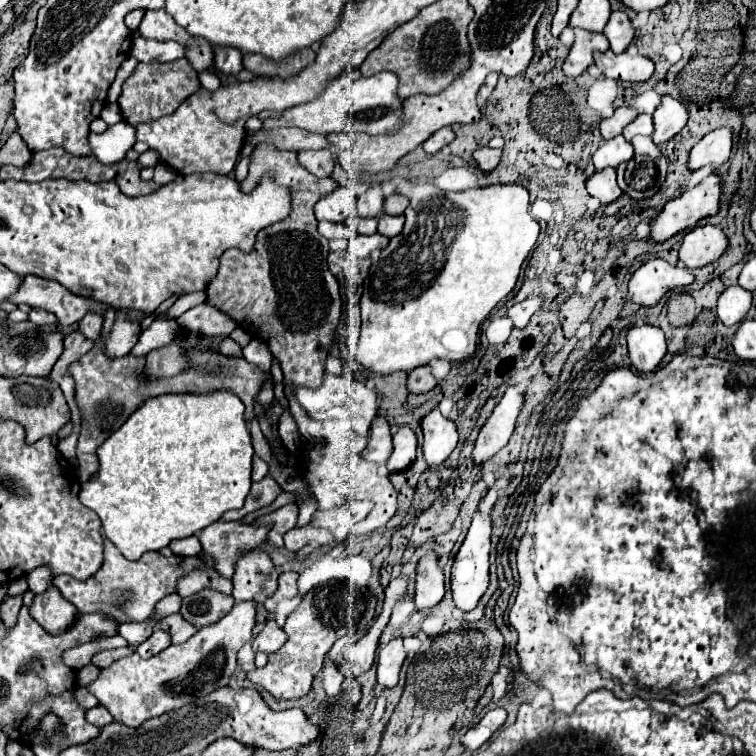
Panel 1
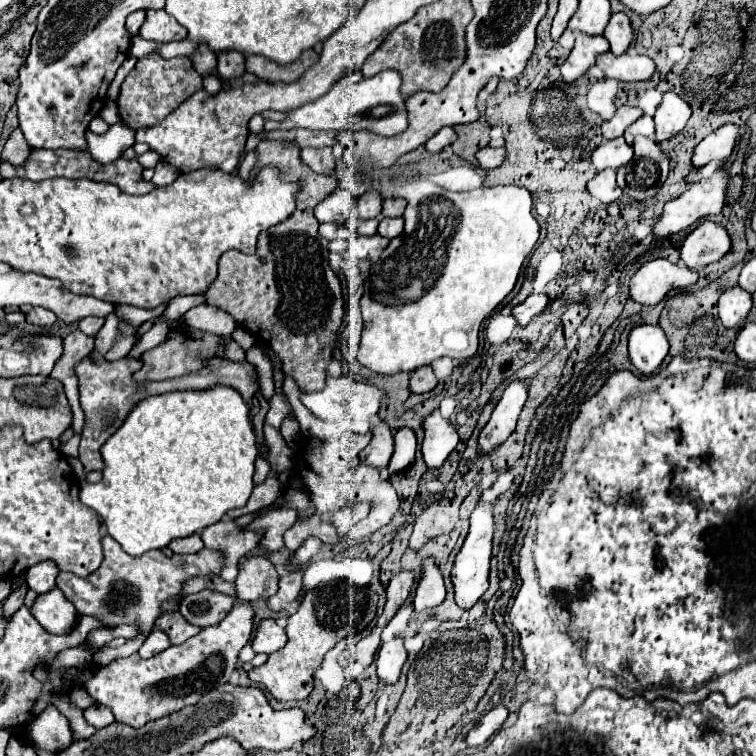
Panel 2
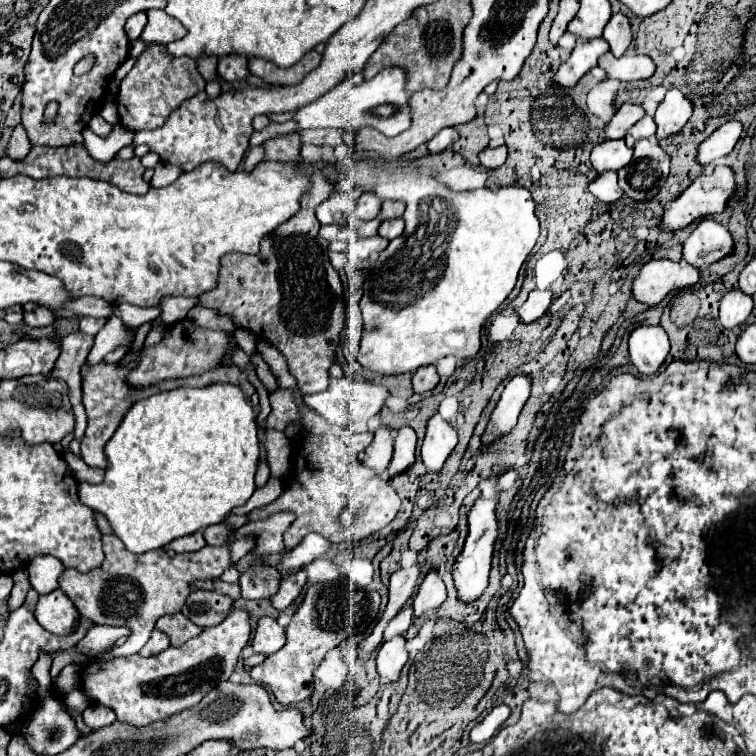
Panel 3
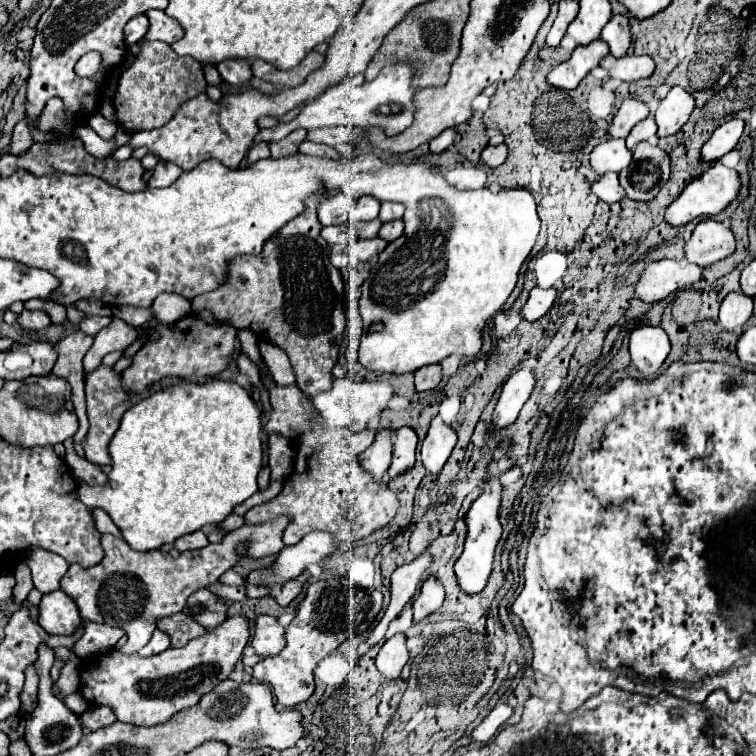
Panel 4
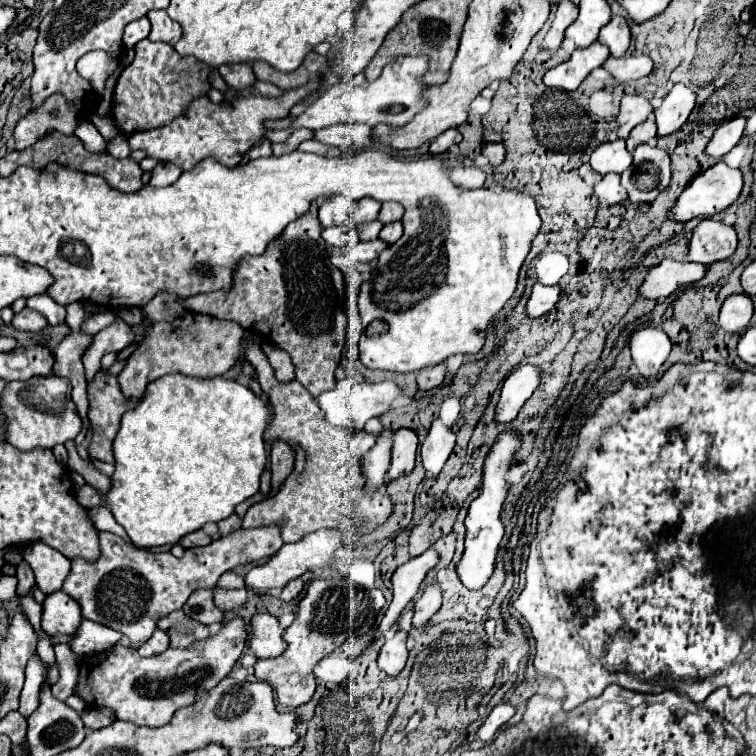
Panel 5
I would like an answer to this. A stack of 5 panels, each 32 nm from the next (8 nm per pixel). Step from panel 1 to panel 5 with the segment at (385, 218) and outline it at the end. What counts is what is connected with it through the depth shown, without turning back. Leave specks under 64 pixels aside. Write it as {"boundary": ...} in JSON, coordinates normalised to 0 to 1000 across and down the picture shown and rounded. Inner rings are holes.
{"boundary":[[[524,291],[519,296],[511,296],[503,304],[503,317],[508,317],[511,323],[521,323],[529,312],[532,312],[532,294],[529,291]]]}

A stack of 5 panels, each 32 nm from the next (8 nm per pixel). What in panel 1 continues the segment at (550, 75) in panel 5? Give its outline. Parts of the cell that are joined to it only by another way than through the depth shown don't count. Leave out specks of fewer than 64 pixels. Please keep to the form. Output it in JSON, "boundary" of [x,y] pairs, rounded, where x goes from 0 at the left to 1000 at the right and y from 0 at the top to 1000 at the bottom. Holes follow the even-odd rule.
{"boundary":[[[762,37],[759,45],[762,45],[759,58],[743,87],[749,101],[767,101],[786,82],[786,77],[783,77],[786,66],[794,66],[794,69],[804,66],[804,53],[799,45],[772,42],[767,37]]]}

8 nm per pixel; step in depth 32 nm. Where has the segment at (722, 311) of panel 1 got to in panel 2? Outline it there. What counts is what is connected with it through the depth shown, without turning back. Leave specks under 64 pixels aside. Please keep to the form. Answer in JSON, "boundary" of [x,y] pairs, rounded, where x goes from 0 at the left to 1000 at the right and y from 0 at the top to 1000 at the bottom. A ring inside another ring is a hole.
{"boundary":[[[968,378],[958,384],[958,389],[950,397],[950,421],[960,434],[974,434],[984,429],[992,407],[995,392],[984,386],[979,378]]]}

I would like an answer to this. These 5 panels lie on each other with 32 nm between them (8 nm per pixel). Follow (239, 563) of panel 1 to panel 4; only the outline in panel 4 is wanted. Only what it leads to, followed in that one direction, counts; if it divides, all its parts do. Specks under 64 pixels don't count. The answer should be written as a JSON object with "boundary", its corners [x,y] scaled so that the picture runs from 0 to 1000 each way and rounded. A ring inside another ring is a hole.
{"boundary":[[[323,765],[323,780],[325,780],[325,791],[347,791],[360,786],[357,775],[336,775],[336,772],[328,772],[325,765]]]}

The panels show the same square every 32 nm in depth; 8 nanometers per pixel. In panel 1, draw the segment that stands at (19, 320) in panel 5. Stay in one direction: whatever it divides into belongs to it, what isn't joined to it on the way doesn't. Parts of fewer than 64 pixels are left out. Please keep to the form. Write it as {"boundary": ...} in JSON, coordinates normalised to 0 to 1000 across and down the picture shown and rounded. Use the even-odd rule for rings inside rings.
{"boundary":[[[42,407],[40,410],[40,426],[45,426],[48,431],[69,431],[74,426],[74,418],[69,413],[53,410],[53,407]]]}

